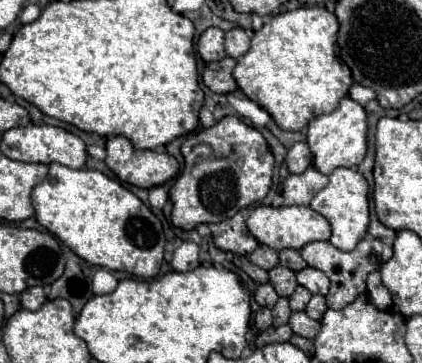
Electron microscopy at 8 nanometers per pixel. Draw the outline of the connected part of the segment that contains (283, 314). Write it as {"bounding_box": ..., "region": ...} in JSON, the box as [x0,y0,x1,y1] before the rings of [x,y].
{"bounding_box":[272,297,292,327],"region":[[[280,297],[278,303],[272,307],[272,315],[274,315],[274,327],[280,327],[280,325],[286,325],[292,311],[288,307],[288,299],[286,297]]]}

